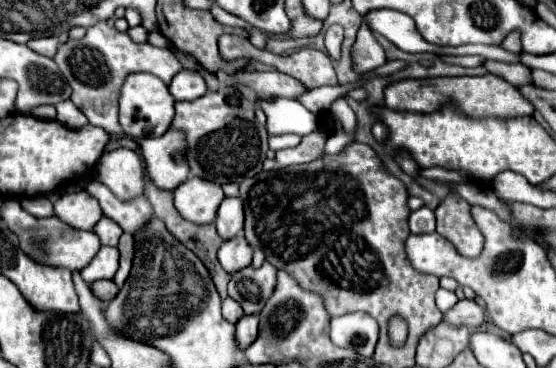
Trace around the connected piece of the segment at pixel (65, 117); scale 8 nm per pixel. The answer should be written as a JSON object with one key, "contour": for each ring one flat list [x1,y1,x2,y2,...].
{"contour":[[72,100,60,102,60,104,56,106,56,110,58,110,56,120,62,122,64,126,72,126,72,128,76,128,76,126,84,126,84,124,88,124,88,118,86,118,86,116,72,104]]}

